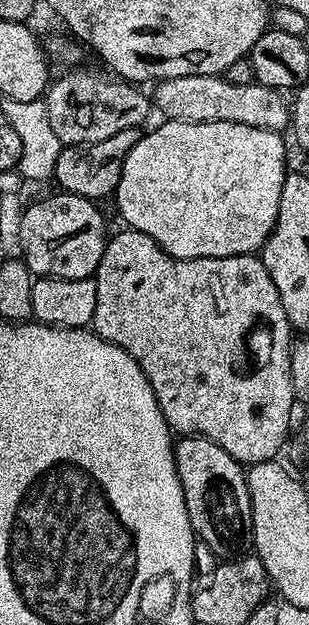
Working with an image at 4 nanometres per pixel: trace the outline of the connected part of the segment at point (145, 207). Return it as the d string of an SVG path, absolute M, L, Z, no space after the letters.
M171 120L161 121L161 126L156 126L152 131L141 133L138 144L134 144L134 148L130 148L130 152L124 158L122 164L122 176L116 185L116 193L114 201L120 209L120 214L124 217L123 225L125 227L137 230L138 232L146 232L146 236L150 236L150 240L154 240L158 246L161 246L170 256L175 258L221 258L222 256L238 256L239 254L256 254L264 245L264 241L272 234L274 224L278 220L278 200L282 200L282 184L284 177L290 173L288 166L288 154L284 151L284 142L280 139L281 135L275 130L267 130L266 128L254 128L250 124L234 124L233 122L173 122Z

